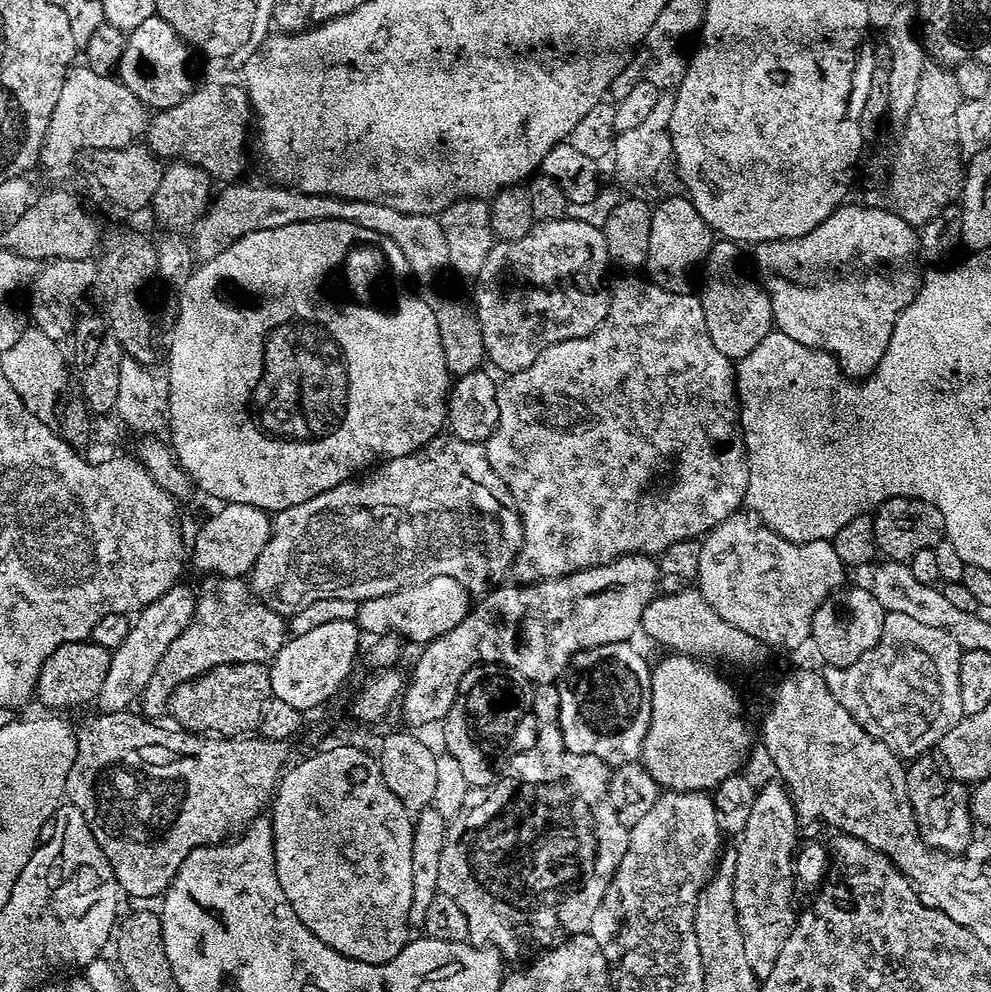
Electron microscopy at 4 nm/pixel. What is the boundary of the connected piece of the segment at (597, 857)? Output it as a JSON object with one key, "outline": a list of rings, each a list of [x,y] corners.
{"outline":[[[559,723],[541,724],[536,729],[536,741],[534,746],[530,746],[530,750],[526,750],[522,754],[518,754],[514,758],[510,758],[507,764],[500,769],[495,782],[487,788],[483,793],[481,800],[468,802],[464,805],[459,813],[450,820],[447,825],[447,832],[445,834],[445,845],[442,846],[441,857],[439,859],[438,867],[438,888],[442,895],[449,895],[454,898],[454,902],[458,902],[458,907],[462,909],[462,914],[466,914],[466,922],[470,926],[468,931],[468,940],[473,944],[481,945],[485,948],[496,948],[500,955],[504,957],[505,961],[512,962],[512,960],[520,960],[516,962],[528,962],[540,955],[541,952],[553,947],[557,942],[569,936],[585,935],[592,927],[592,919],[594,918],[594,910],[598,910],[598,906],[602,902],[602,898],[606,894],[606,890],[610,886],[610,882],[614,878],[614,874],[618,870],[618,866],[622,862],[622,858],[626,854],[626,846],[628,845],[628,829],[622,826],[622,822],[618,822],[618,814],[614,814],[614,806],[610,806],[610,798],[608,797],[608,778],[610,775],[609,765],[602,762],[602,758],[594,758],[590,754],[574,754],[564,744],[564,739],[560,733]]]}

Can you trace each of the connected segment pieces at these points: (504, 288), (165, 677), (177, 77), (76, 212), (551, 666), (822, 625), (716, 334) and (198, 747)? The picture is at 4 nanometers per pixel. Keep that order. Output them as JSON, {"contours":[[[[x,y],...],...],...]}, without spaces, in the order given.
{"contours":[[[[561,218],[559,220],[542,220],[536,223],[533,223],[533,226],[529,232],[526,234],[522,234],[522,238],[518,238],[517,240],[502,240],[496,243],[493,243],[492,249],[490,250],[490,254],[486,254],[486,262],[482,262],[482,266],[480,267],[479,272],[475,273],[474,280],[476,280],[476,304],[474,303],[474,311],[476,313],[476,321],[478,322],[478,326],[482,330],[482,342],[484,343],[484,355],[486,357],[487,363],[490,365],[493,364],[494,367],[497,368],[498,371],[504,372],[503,374],[511,374],[513,372],[517,372],[518,370],[526,370],[526,366],[530,366],[530,362],[534,362],[534,358],[538,358],[538,354],[544,348],[549,348],[552,344],[557,344],[558,342],[562,342],[563,340],[569,340],[570,338],[582,338],[586,334],[590,334],[593,332],[596,327],[598,327],[606,314],[608,313],[608,298],[609,293],[606,291],[606,284],[604,288],[604,271],[607,268],[610,268],[610,261],[608,259],[608,251],[606,250],[606,238],[604,237],[603,231],[599,227],[596,228],[592,224],[587,224],[584,220],[568,220],[569,218]]],[[[224,578],[219,582],[221,584],[213,592],[197,599],[192,621],[171,643],[150,682],[147,682],[138,699],[139,711],[145,717],[163,717],[170,694],[187,680],[198,678],[223,664],[271,662],[278,650],[282,650],[286,639],[285,617],[271,603],[255,595],[243,579]]],[[[154,15],[127,33],[118,65],[118,79],[148,110],[178,106],[178,102],[189,96],[194,87],[192,72],[188,69],[188,55],[190,49],[180,39],[174,26],[161,16]]],[[[48,192],[41,200],[40,197],[33,199],[26,214],[22,214],[22,218],[18,218],[18,222],[14,222],[2,236],[3,247],[37,262],[89,258],[97,251],[99,240],[100,228],[95,218],[80,205],[79,198],[72,192]]],[[[633,554],[630,556],[619,556],[618,559],[612,561],[611,564],[599,564],[593,568],[583,568],[580,572],[572,572],[569,576],[559,576],[558,578],[550,578],[549,580],[537,580],[534,584],[520,584],[516,588],[500,588],[504,586],[496,586],[491,589],[483,598],[475,601],[474,607],[469,610],[465,617],[448,633],[436,637],[432,641],[425,643],[422,650],[424,653],[416,660],[416,665],[412,668],[412,676],[407,677],[402,693],[402,705],[404,704],[404,720],[408,724],[432,724],[443,721],[447,716],[450,706],[454,706],[454,698],[458,694],[458,682],[462,682],[462,678],[466,674],[466,670],[470,670],[474,664],[502,664],[506,668],[511,668],[516,675],[525,681],[531,682],[533,685],[550,684],[559,681],[565,670],[568,668],[570,658],[574,654],[578,654],[587,648],[594,646],[602,646],[610,642],[622,642],[623,640],[631,641],[635,632],[641,631],[640,618],[644,613],[646,606],[657,595],[658,585],[656,583],[656,560],[648,554]]],[[[841,586],[834,592],[828,593],[812,615],[810,629],[810,644],[816,647],[816,652],[828,666],[845,668],[850,662],[858,662],[866,650],[870,650],[878,642],[882,634],[882,622],[885,610],[874,598],[867,587],[848,588]]],[[[723,238],[717,239],[709,250],[708,257],[704,259],[702,265],[704,273],[700,276],[700,289],[698,289],[702,314],[706,317],[706,331],[710,333],[715,348],[726,354],[726,358],[733,362],[739,362],[746,354],[750,354],[750,350],[754,350],[754,346],[758,346],[758,342],[762,342],[762,338],[766,338],[766,334],[774,328],[770,298],[755,279],[752,281],[744,273],[744,268],[740,265],[740,251],[742,248],[739,243]]],[[[132,710],[116,713],[100,712],[95,715],[90,717],[76,732],[76,757],[74,758],[74,766],[70,770],[64,791],[67,803],[71,807],[82,810],[82,814],[94,834],[98,846],[102,846],[102,850],[114,870],[114,878],[120,883],[121,893],[125,897],[133,896],[134,899],[140,900],[136,902],[152,902],[148,900],[154,899],[155,896],[156,899],[163,897],[164,893],[168,891],[168,887],[174,882],[182,862],[186,862],[186,858],[193,850],[204,848],[208,844],[218,844],[227,841],[233,833],[243,829],[246,824],[244,816],[249,815],[248,817],[251,817],[253,814],[259,813],[263,809],[260,807],[264,803],[266,803],[265,805],[269,803],[278,786],[278,781],[281,779],[282,771],[289,763],[288,747],[290,747],[290,744],[287,740],[267,740],[265,736],[259,734],[249,734],[245,737],[215,737],[211,734],[186,732],[183,730],[171,732],[170,729],[163,728],[160,722],[153,722],[151,719],[145,718]]]]}

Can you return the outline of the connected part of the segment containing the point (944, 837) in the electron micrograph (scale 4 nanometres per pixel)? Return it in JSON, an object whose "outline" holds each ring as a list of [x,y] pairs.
{"outline":[[[915,757],[907,765],[907,796],[914,810],[915,824],[920,837],[931,848],[961,855],[968,850],[974,829],[969,789],[965,783],[946,777],[942,772],[940,774],[928,758]]]}

